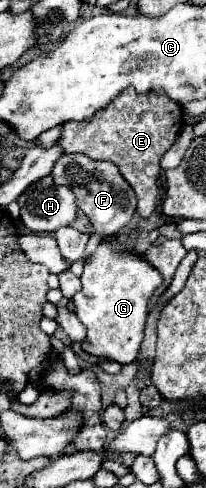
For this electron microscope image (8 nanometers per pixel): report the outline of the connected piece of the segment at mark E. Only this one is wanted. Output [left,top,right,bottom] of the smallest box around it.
[59,88,183,218]

